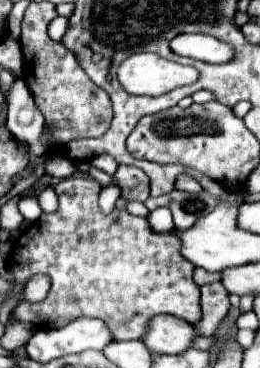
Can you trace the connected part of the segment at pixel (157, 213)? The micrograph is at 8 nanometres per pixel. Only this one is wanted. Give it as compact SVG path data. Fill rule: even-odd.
M156 208L148 214L148 222L152 226L154 232L162 234L162 232L170 232L174 230L174 222L172 222L172 214L168 208Z

